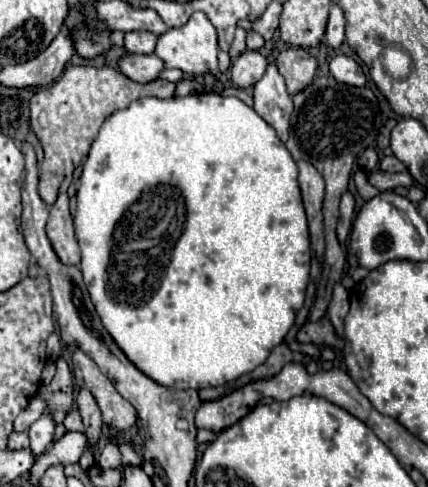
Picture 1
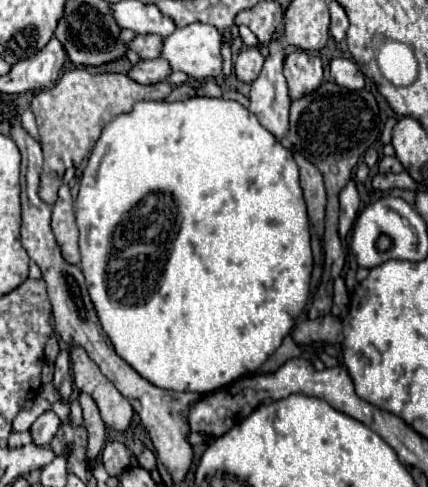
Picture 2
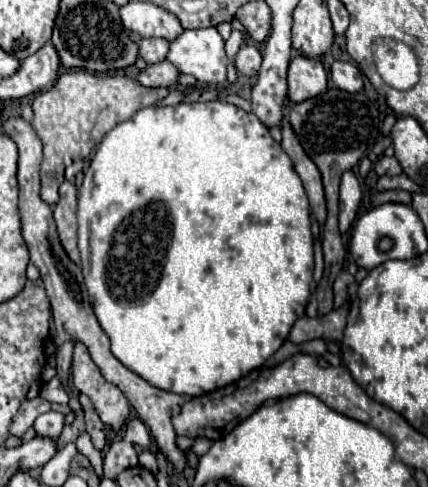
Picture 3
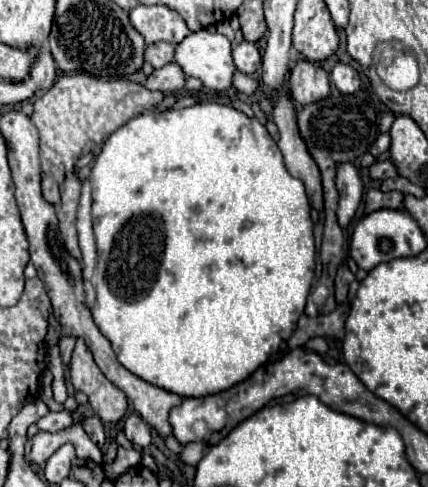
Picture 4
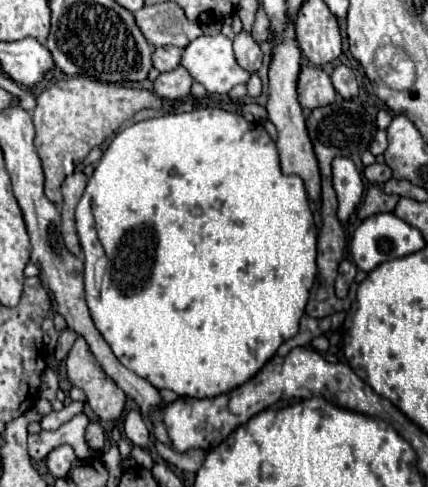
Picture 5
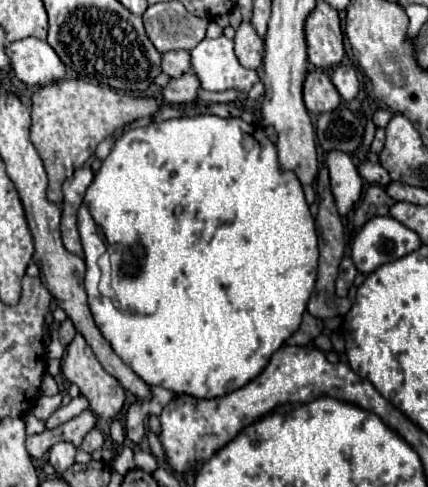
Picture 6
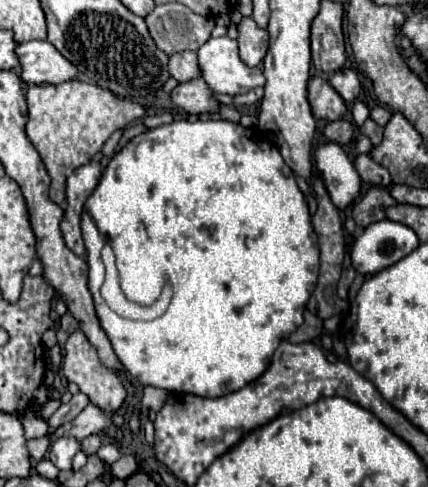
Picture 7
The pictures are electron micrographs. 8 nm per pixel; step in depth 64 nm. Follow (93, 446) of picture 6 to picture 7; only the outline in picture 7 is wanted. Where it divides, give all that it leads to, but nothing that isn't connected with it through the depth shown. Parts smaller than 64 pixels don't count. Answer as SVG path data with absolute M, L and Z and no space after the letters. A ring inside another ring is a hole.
M92 434L92 436L88 436L88 438L84 438L84 440L80 442L80 450L82 450L86 456L96 454L96 450L98 450L100 446L102 446L102 440L100 440L98 434Z

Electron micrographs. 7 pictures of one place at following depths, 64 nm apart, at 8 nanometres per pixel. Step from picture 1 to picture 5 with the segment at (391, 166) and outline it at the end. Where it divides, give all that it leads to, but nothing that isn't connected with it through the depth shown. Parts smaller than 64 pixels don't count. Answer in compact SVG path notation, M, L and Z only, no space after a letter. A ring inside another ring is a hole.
M374 162L374 164L366 166L364 176L366 176L370 182L374 182L374 184L384 184L384 182L388 182L388 180L392 178L392 170L390 170L388 164L384 164L384 162Z

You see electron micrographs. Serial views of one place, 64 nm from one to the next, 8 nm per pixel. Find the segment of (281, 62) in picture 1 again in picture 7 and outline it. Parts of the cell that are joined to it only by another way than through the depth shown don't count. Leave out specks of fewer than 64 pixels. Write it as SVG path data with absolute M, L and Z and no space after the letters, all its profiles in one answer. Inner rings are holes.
M312 76L308 82L308 102L316 118L336 120L346 112L346 104L340 94L320 76Z

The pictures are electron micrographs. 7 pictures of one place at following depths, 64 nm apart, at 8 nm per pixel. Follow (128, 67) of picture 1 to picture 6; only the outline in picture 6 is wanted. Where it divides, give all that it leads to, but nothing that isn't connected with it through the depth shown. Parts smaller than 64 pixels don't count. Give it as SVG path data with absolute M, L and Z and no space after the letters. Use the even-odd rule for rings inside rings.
M184 72L182 76L170 78L170 82L162 88L162 98L170 104L194 102L198 88L200 88L200 80L194 76L194 72Z

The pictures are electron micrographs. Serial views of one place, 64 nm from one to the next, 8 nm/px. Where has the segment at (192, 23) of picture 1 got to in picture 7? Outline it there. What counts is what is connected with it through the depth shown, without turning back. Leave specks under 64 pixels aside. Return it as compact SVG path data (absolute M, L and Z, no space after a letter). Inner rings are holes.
M228 36L210 38L198 48L196 54L200 76L206 80L212 92L236 96L264 84L262 70L248 68L238 56L236 40Z

